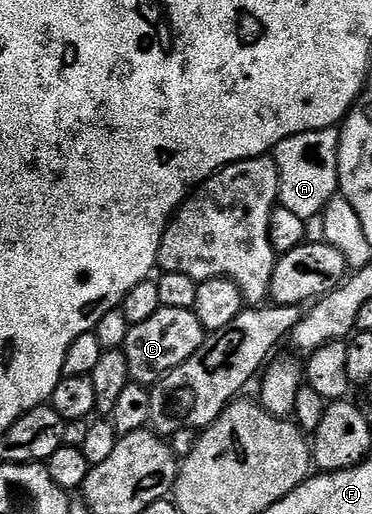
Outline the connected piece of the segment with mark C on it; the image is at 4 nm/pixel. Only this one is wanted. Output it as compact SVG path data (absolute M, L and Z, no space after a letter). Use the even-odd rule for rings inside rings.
M160 306L157 312L153 312L153 316L149 316L149 320L131 327L129 336L121 347L129 360L129 376L132 382L140 382L148 388L160 383L167 374L185 364L201 348L208 335L201 320L197 320L194 310Z

